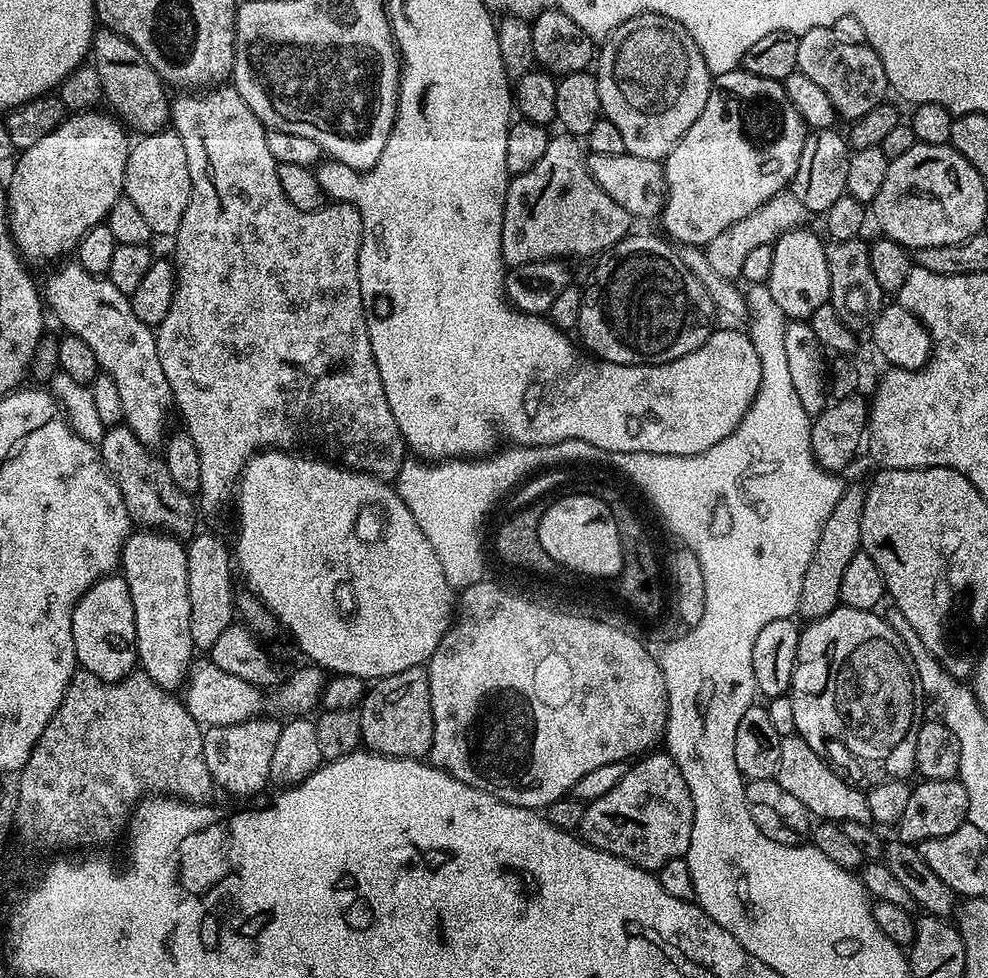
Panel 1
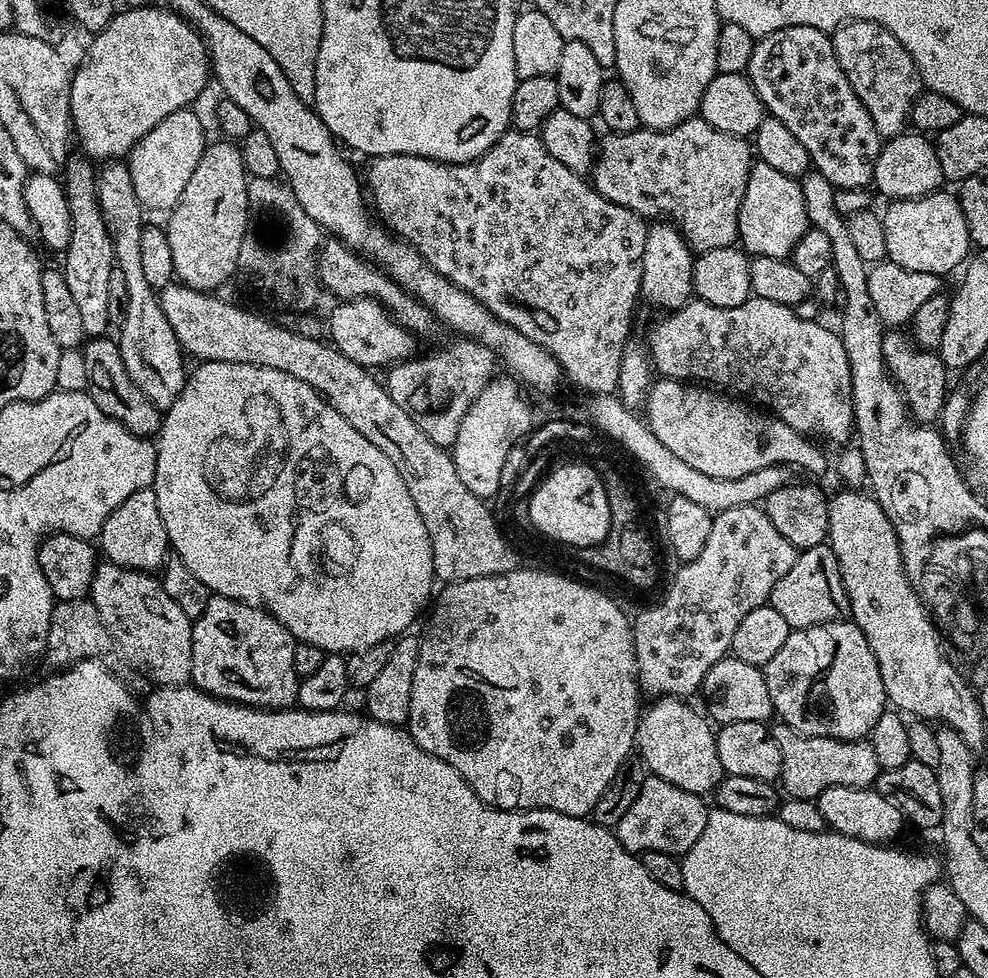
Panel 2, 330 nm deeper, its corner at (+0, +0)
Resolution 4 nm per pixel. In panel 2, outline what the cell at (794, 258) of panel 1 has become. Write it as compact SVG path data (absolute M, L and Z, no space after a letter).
M753 163L738 218L738 240L743 251L766 258L791 257L796 243L800 241L802 234L808 232L809 227L800 180L781 174L779 170L774 170L774 166Z

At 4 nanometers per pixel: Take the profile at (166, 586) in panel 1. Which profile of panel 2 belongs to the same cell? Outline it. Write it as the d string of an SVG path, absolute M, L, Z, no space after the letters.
M155 487L143 488L130 494L126 502L113 510L100 531L98 548L107 563L132 568L135 572L152 574L163 565L170 555L170 545L166 522L162 522L162 514L158 514Z

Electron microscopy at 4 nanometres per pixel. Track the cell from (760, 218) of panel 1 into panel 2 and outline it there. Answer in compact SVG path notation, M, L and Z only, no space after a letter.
M699 118L673 128L614 132L605 137L601 144L599 141L590 169L596 191L642 217L670 217L693 253L737 243L740 207L754 163L753 145L745 137L714 130Z

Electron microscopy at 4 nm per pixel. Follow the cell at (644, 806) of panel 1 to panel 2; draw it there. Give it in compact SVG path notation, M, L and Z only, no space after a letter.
M651 774L645 775L642 790L638 790L638 798L634 798L630 810L622 814L622 822L615 826L618 842L627 852L661 852L677 858L683 857L690 846L698 842L702 830L706 830L710 808L704 805L704 800L701 793L682 790L682 786L674 786L674 782L666 782Z

